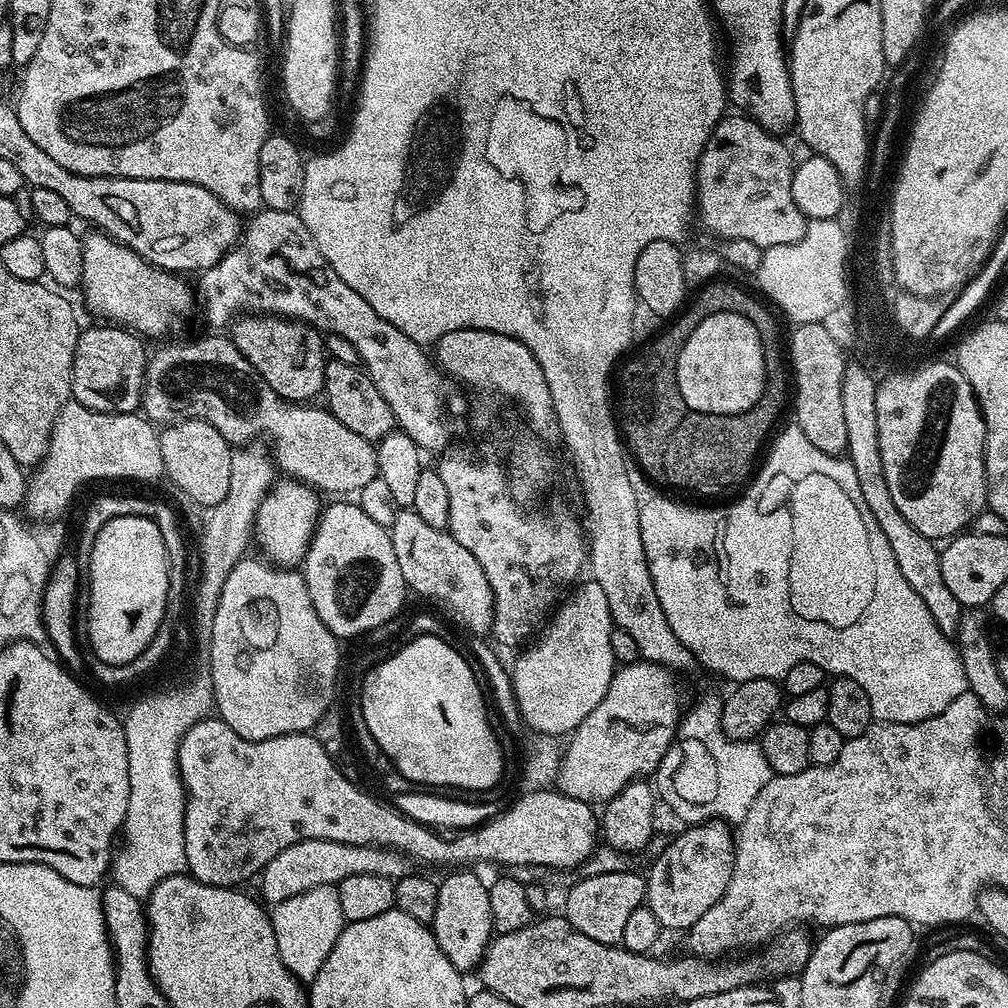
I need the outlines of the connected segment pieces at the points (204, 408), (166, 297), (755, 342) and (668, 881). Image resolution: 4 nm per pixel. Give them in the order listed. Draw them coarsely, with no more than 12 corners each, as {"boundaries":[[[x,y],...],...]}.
{"boundaries":[[[224,334],[153,351],[142,412],[272,435],[285,477],[359,493],[377,445],[282,400]],[[96,230],[84,304],[141,338],[164,336],[194,288]],[[706,317],[676,357],[685,406],[750,410],[763,394],[758,332]],[[685,827],[646,872],[661,929],[695,929],[730,886],[734,832]]]}

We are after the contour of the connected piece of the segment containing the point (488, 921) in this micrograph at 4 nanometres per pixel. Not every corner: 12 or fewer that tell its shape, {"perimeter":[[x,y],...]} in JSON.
{"perimeter":[[439,881],[432,936],[462,974],[494,939],[488,884]]}

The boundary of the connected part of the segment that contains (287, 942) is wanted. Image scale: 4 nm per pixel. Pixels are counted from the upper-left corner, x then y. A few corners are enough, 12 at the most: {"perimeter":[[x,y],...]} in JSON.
{"perimeter":[[335,885],[270,915],[283,964],[311,982],[346,923]]}

